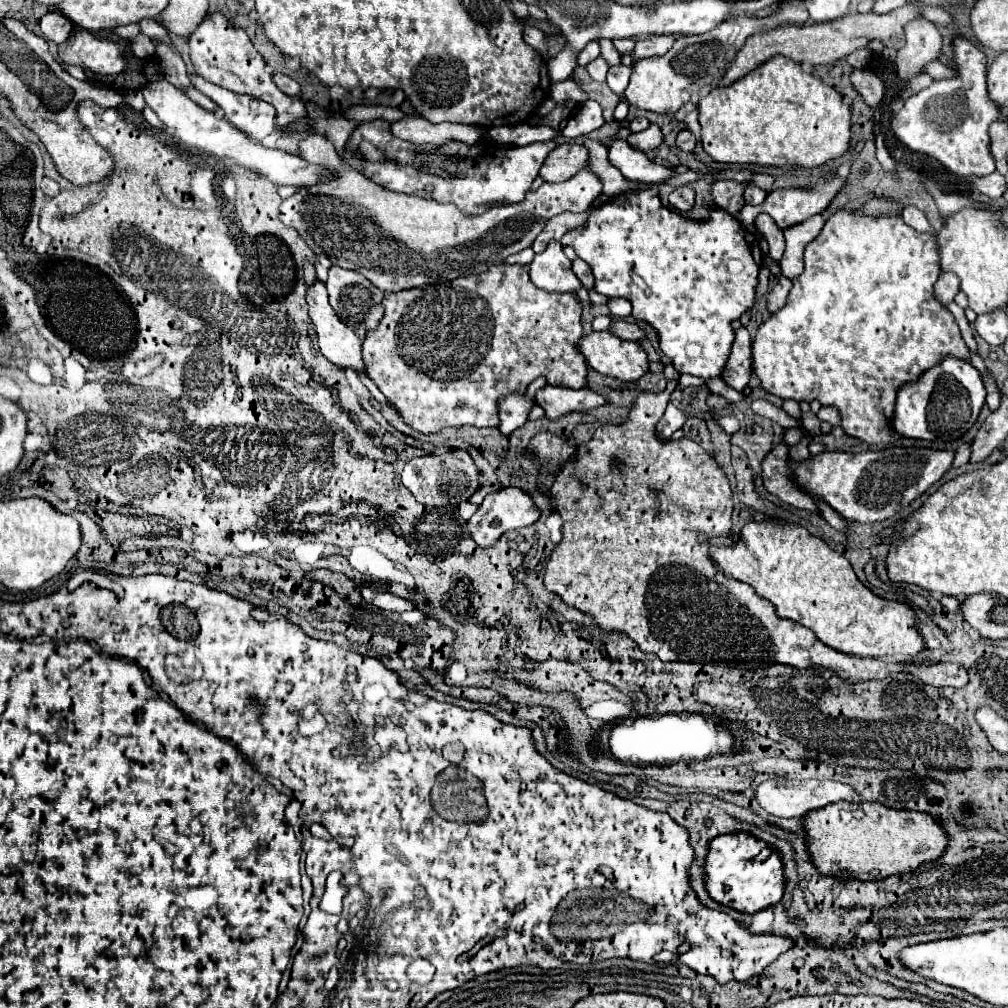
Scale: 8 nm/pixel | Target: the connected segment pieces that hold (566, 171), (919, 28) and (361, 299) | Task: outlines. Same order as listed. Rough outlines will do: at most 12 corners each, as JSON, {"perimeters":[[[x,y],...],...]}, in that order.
{"perimeters":[[[557,145],[539,177],[561,183],[587,165],[587,149]],[[927,19],[911,21],[895,65],[901,81],[923,73],[943,53]],[[329,269],[329,303],[353,331],[377,327],[383,291],[357,271]]]}

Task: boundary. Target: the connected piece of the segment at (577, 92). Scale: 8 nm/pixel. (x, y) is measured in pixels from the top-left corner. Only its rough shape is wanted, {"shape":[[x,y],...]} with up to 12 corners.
{"shape":[[572,79],[552,84],[549,97],[556,103],[583,103],[585,92]]}

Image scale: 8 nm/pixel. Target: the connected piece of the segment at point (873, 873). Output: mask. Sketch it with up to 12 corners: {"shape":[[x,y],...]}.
{"shape":[[831,803],[803,817],[821,875],[881,881],[947,851],[931,815]]}

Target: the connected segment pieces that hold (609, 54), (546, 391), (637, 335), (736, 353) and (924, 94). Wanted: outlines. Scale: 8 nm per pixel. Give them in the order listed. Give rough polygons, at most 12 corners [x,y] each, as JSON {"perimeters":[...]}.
{"perimeters":[[[609,39],[599,41],[601,57],[613,67],[621,55]],[[545,385],[535,395],[549,419],[605,405],[591,389]],[[613,319],[611,331],[627,341],[643,341],[647,335],[637,323]],[[735,331],[723,381],[743,393],[753,371],[751,337]],[[953,39],[957,77],[895,113],[901,145],[953,175],[989,175],[985,53]]]}

